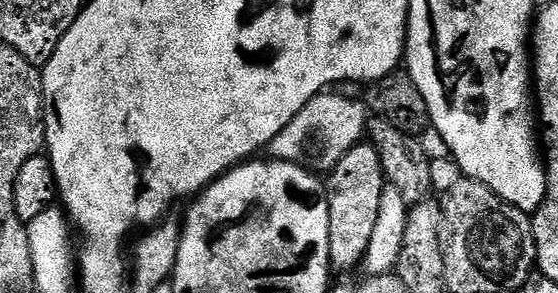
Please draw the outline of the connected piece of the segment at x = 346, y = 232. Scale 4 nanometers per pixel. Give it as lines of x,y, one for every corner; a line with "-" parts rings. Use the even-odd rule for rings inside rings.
361,141
352,149
348,149
347,153
342,157
336,166
328,171
324,179
324,186
326,188
326,200
328,201
328,253
330,254
330,265
335,272
350,271
353,267
361,268
366,258
366,250
372,241
372,233
376,233
376,225
380,217
380,209
388,194
388,184
386,182
386,174
382,172
382,158
380,153
376,153
376,149
368,141

